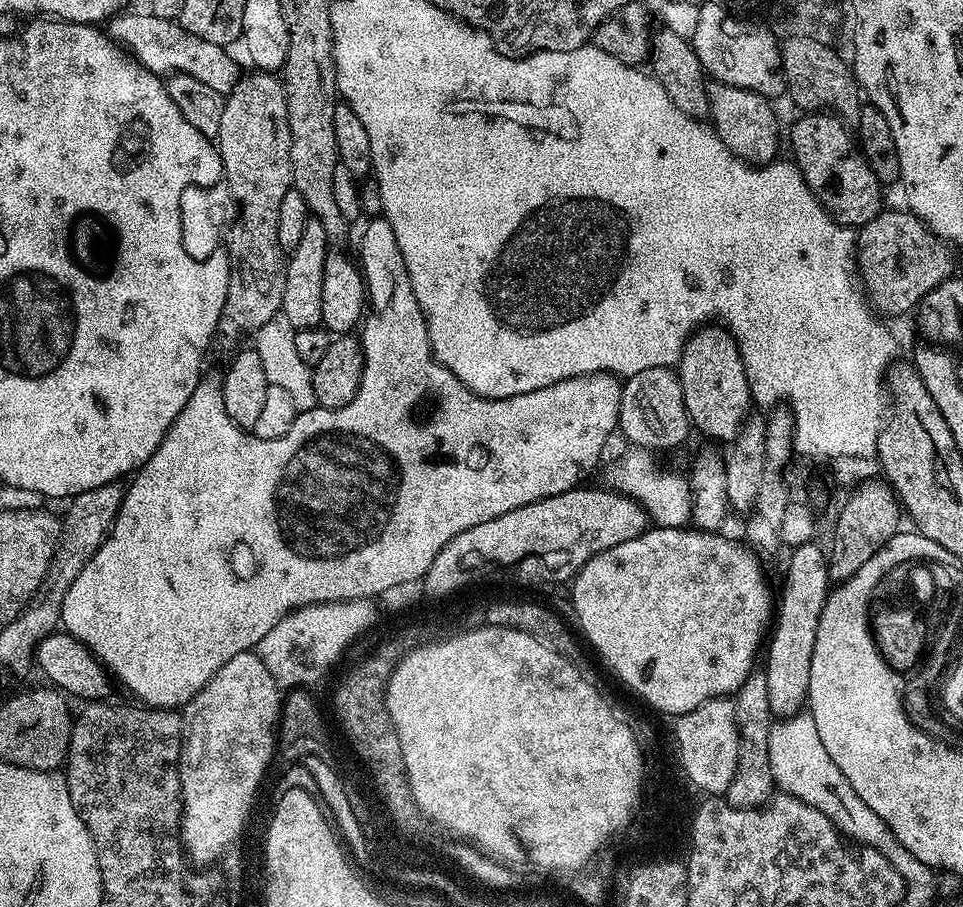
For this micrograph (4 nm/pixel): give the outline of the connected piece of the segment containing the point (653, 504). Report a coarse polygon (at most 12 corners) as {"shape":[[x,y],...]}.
{"shape":[[632,448],[611,487],[636,500],[657,527],[685,527],[692,489],[664,476],[655,455]]}

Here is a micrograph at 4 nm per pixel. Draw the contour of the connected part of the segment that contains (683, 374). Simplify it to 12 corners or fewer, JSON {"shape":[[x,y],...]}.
{"shape":[[727,327],[696,329],[678,375],[693,429],[735,441],[753,407]]}

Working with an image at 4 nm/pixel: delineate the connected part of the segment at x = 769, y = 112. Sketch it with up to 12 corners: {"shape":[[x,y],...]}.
{"shape":[[708,84],[717,138],[740,160],[770,164],[780,148],[773,101]]}

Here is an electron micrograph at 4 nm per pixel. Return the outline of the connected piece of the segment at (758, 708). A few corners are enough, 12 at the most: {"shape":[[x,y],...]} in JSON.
{"shape":[[765,669],[733,699],[739,758],[724,799],[763,807],[776,788],[769,760]]}

